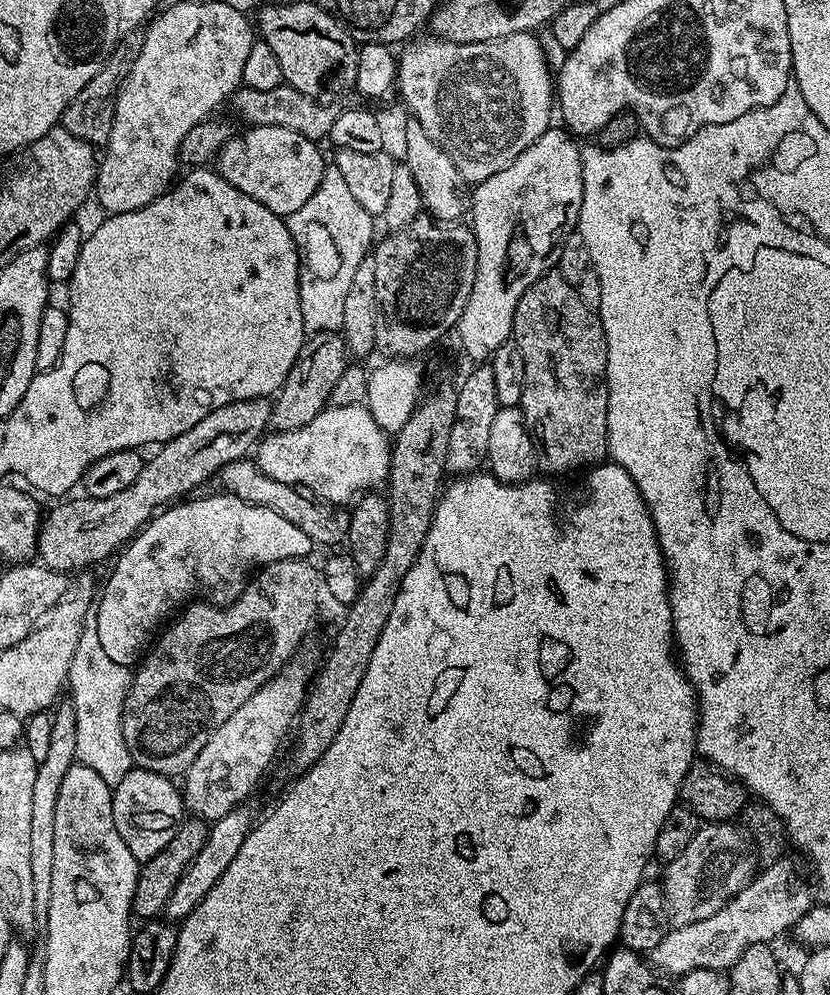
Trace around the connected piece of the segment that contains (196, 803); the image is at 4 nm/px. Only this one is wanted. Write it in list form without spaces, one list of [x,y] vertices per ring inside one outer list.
[[[293,658],[280,667],[278,674],[269,678],[257,692],[250,694],[250,698],[246,698],[246,702],[242,702],[242,706],[238,706],[238,710],[234,710],[234,714],[230,714],[226,722],[222,722],[222,726],[211,729],[206,746],[198,750],[198,758],[194,758],[194,762],[182,777],[184,807],[193,817],[205,822],[215,822],[245,803],[244,799],[255,790],[256,783],[264,776],[264,771],[271,766],[288,727],[290,732],[297,723],[313,680],[314,666],[312,670],[311,662]]]

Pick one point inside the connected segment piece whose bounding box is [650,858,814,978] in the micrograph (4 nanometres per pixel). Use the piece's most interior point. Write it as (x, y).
(777, 898)

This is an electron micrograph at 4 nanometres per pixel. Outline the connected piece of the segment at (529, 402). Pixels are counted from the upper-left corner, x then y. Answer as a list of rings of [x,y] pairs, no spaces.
[[[553,270],[546,272],[542,278],[538,278],[534,283],[526,290],[526,294],[522,294],[522,298],[518,298],[518,310],[514,310],[514,322],[512,323],[512,335],[511,339],[516,341],[518,350],[522,350],[522,358],[526,365],[526,386],[522,390],[522,398],[520,399],[519,407],[524,412],[524,417],[526,418],[526,426],[528,427],[528,432],[532,436],[532,441],[534,442],[534,450],[536,451],[536,466],[541,473],[552,474],[548,472],[572,472],[575,468],[587,469],[589,466],[595,466],[601,462],[607,461],[609,459],[608,455],[608,375],[606,374],[606,362],[608,361],[608,347],[606,346],[606,334],[604,333],[604,327],[600,321],[599,315],[593,309],[582,302],[582,298],[579,297],[577,292],[577,285],[566,282],[566,278],[558,270]]]

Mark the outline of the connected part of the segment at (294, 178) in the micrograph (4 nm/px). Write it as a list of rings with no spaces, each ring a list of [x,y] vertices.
[[[252,126],[244,131],[248,132],[241,136],[233,135],[222,146],[214,159],[215,171],[219,172],[222,178],[226,178],[230,186],[242,190],[242,194],[250,194],[254,202],[262,202],[262,206],[266,206],[274,214],[286,218],[294,214],[294,210],[302,210],[302,205],[313,197],[326,175],[324,156],[320,153],[321,145],[294,130],[286,130],[286,126]]]

